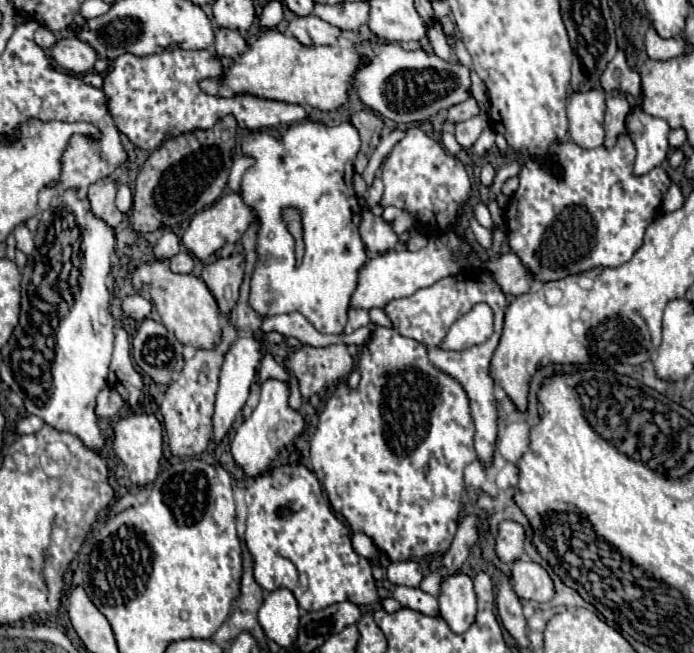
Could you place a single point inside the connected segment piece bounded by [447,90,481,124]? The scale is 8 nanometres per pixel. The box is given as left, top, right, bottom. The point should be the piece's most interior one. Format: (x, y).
(469, 108)

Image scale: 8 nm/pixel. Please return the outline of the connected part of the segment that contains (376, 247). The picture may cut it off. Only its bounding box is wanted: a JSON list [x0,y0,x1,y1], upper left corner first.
[359,210,399,254]

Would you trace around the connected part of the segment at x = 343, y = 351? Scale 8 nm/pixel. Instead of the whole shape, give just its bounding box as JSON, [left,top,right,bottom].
[289,344,353,400]

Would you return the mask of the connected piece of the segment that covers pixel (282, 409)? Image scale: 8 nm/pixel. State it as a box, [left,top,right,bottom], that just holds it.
[231,378,305,476]

